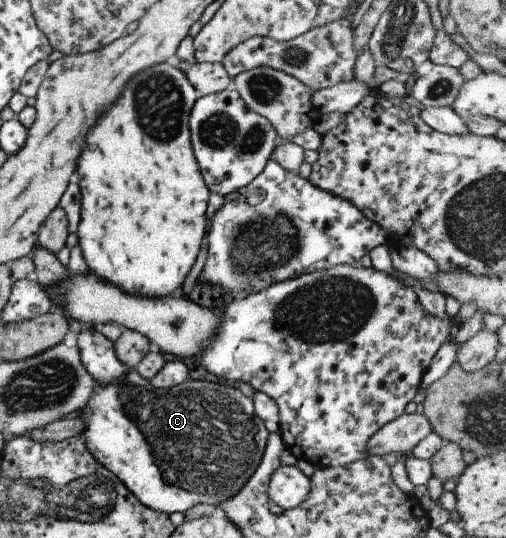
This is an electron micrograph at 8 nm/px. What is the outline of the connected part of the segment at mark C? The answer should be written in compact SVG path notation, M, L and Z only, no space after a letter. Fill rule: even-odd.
M131 367L125 369L123 374L106 383L97 383L94 381L94 389L84 407L81 407L80 421L84 426L80 432L87 452L99 463L102 464L113 476L116 476L130 491L133 496L147 508L151 510L165 513L181 512L184 514L191 507L197 505L207 505L217 507L224 502L225 499L232 497L257 468L260 458L264 453L265 443L267 442L269 432L264 427L261 419L255 414L252 400L245 397L237 388L225 386L217 382L207 382L205 380L187 380L168 389L155 388L150 381L145 380L139 373Z

